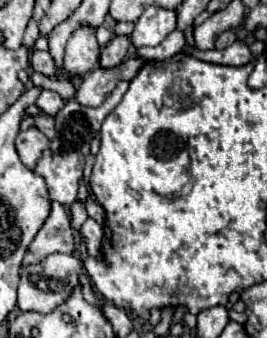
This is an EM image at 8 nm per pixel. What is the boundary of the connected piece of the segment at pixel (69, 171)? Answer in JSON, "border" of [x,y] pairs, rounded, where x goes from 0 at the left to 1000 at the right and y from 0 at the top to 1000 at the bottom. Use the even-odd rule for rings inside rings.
{"border":[[[449,240],[434,251],[434,263],[412,275],[412,287],[382,305],[382,317],[307,317],[300,305],[285,305],[285,293],[262,293],[240,311],[240,322],[210,334],[217,405],[202,405],[187,417],[187,441],[157,459],[157,470],[142,476],[142,488],[127,500],[142,518],[157,518],[172,530],[195,595],[217,595],[232,607],[255,607],[255,601],[285,595],[307,506],[315,506],[315,470],[337,453],[337,417],[367,399],[382,352],[397,340],[412,340],[412,328],[427,328],[427,317],[449,305],[472,263],[479,263],[479,240]]]}

